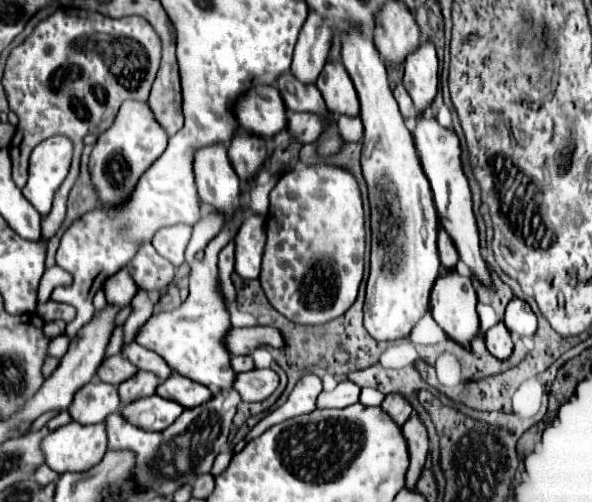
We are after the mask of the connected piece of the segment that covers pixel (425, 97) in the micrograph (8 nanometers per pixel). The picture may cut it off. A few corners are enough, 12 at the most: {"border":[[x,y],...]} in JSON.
{"border":[[426,36],[408,54],[402,84],[424,114],[438,94],[436,48]]}

